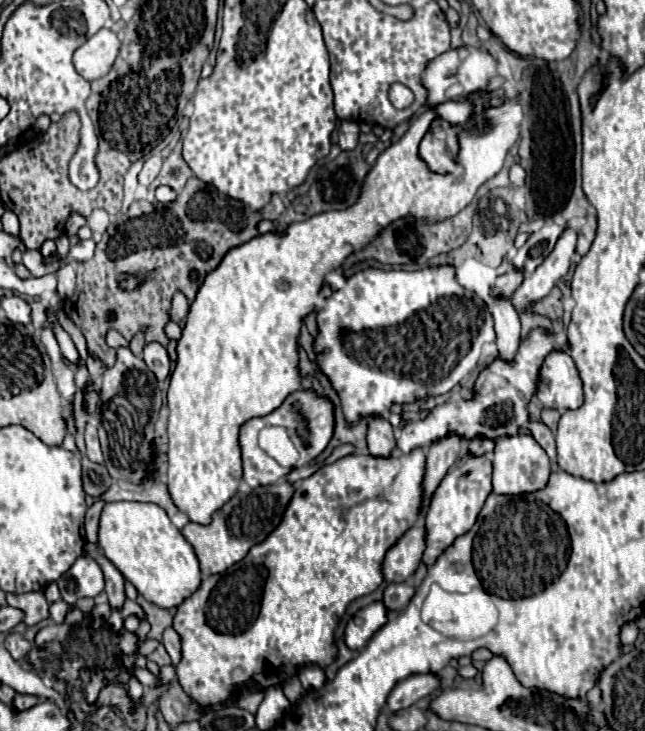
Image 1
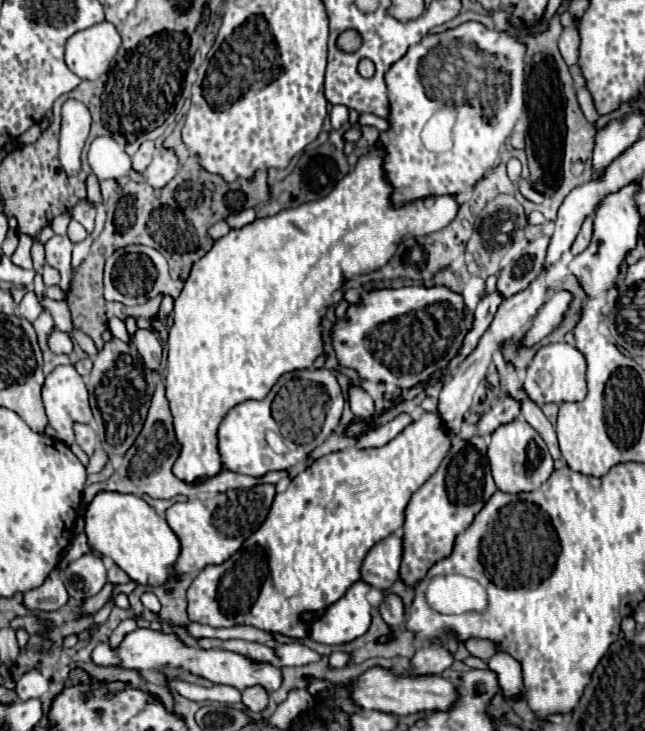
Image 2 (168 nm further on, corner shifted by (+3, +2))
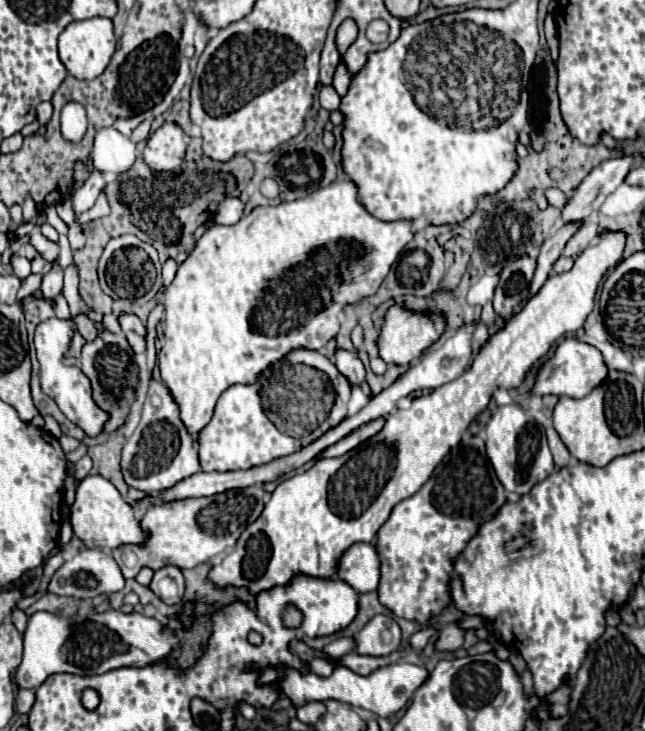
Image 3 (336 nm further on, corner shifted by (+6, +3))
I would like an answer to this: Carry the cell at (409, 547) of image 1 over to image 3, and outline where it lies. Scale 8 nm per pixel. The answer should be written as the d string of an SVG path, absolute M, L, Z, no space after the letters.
M375 544L351 546L339 562L339 578L359 594L373 592L379 586L379 552Z

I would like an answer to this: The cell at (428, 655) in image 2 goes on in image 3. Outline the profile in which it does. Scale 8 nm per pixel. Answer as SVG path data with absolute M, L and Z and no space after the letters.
M455 622L443 626L443 630L441 630L441 634L439 634L437 642L435 642L435 650L439 650L439 652L453 652L453 650L457 650L463 644L463 634L465 632Z

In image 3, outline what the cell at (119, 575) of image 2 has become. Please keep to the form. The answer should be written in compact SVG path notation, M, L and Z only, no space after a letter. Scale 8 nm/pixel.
M253 488L229 490L211 498L185 498L179 502L159 504L147 510L141 518L143 530L149 532L145 546L119 546L113 550L113 558L119 564L125 578L135 578L143 566L159 570L163 566L195 568L221 554L225 548L235 546L241 532L247 528L247 518L255 510L257 494Z

